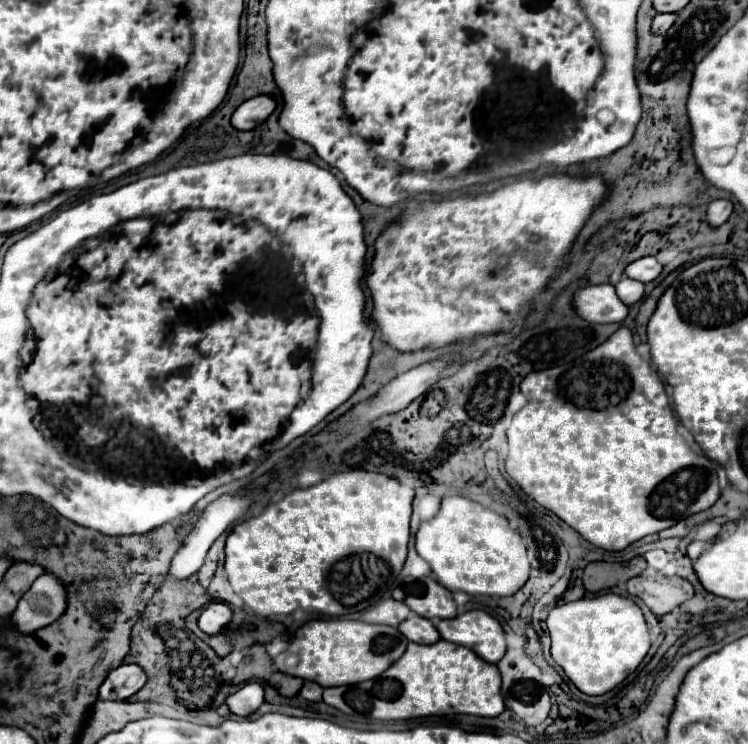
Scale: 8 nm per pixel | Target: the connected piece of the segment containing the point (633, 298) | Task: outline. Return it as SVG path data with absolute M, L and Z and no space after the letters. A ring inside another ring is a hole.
M622 278L614 288L616 288L618 298L620 298L626 306L636 304L636 302L644 296L644 284L638 282L638 280L632 280L632 278Z

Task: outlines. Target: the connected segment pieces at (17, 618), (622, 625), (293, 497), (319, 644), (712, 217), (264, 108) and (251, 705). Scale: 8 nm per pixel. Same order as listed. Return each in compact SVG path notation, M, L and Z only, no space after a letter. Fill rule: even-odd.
M52 574L36 578L32 588L20 598L18 608L10 618L10 626L18 634L32 634L54 620L66 610L66 590L62 582Z
M602 594L568 602L548 614L552 638L552 658L574 686L590 696L600 696L616 688L632 674L650 648L650 634L638 604L618 594ZM614 598L614 600L602 600Z
M352 470L352 472L342 472L342 474L334 474L330 478L326 478L324 482L314 484L310 488L298 488L294 492L290 492L288 496L284 496L280 502L270 504L260 516L256 518L248 518L244 522L238 522L232 532L228 534L226 540L226 562L224 562L224 570L228 576L228 582L232 586L232 590L242 596L246 608L260 616L260 618L272 618L272 616L280 616L280 614L292 614L294 610L302 608L306 612L320 612L320 614L328 614L328 616L344 616L344 614L352 614L352 612L360 612L368 606L372 606L374 602L378 602L386 590L390 590L406 562L406 546L408 546L408 538L410 538L410 514L412 514L412 500L414 500L414 490L400 484L394 478L388 478L384 474L378 472L366 472L366 470Z
M346 617L316 619L306 622L296 630L288 650L274 658L274 666L290 676L312 680L322 688L358 684L378 678L386 668L390 668L404 652L408 640L392 626L368 624L362 620L347 620ZM296 654L298 664L286 666L286 656Z
M720 198L720 200L714 200L710 202L708 206L708 222L710 226L720 226L728 220L728 216L732 214L732 200L726 200L726 198Z
M254 96L242 102L232 114L232 126L236 130L252 130L260 126L276 108L276 102L270 96Z
M250 682L250 684L242 686L236 694L230 694L226 698L230 712L238 714L238 716L250 716L252 712L256 712L260 708L262 702L264 702L264 688L258 682Z

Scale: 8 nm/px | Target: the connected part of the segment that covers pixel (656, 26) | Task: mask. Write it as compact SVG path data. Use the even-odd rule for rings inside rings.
M658 14L652 22L652 32L664 34L676 22L676 18L678 18L678 14Z

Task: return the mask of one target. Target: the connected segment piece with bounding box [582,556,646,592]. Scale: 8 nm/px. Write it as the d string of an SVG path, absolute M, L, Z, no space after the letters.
M642 556L624 562L624 564L608 564L608 562L590 562L584 570L584 588L588 592L600 592L604 588L612 588L620 580L628 580L636 574L642 574L646 570L646 560Z

